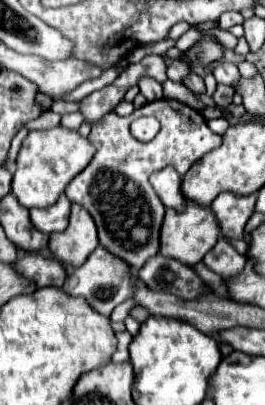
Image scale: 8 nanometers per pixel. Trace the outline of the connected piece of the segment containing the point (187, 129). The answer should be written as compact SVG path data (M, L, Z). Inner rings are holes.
M163 97L136 108L129 117L109 113L103 121L99 121L99 125L91 127L89 141L97 147L97 153L71 181L65 195L93 213L99 231L99 245L111 253L117 253L117 257L137 273L159 253L159 235L165 215L165 205L149 183L151 173L174 163L174 166L180 167L180 175L184 176L195 161L221 145L221 135L207 127L201 111ZM152 115L159 119L161 131L153 141L141 143L129 133L129 125L137 117Z

